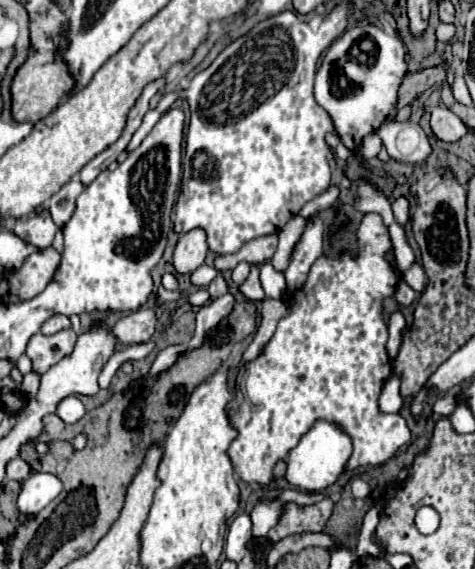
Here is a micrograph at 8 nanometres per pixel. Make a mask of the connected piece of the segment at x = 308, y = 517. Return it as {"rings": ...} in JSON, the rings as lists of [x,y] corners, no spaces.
{"rings":[[[324,499],[310,507],[300,507],[296,503],[286,503],[282,509],[280,521],[268,531],[268,539],[272,543],[294,535],[294,533],[318,533],[324,529],[326,521],[332,513],[332,499]]]}

